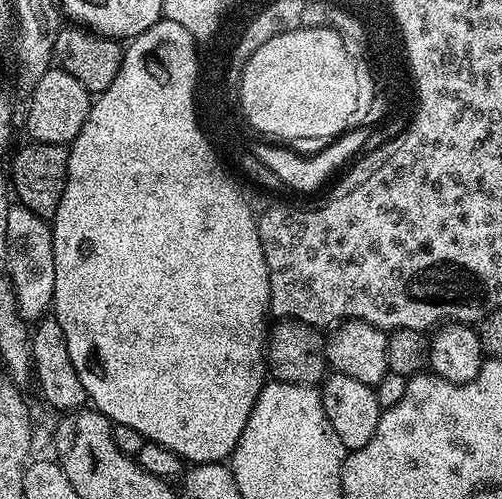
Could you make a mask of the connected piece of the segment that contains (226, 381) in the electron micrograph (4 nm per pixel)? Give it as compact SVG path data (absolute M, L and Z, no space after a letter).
M162 17L157 24L153 24L145 32L141 32L136 38L126 43L121 60L121 68L113 79L113 84L98 95L91 103L91 111L81 124L81 132L70 142L67 152L67 179L65 180L65 192L61 192L61 204L57 204L57 212L51 222L51 235L53 236L53 260L55 261L55 300L53 303L53 317L61 324L61 332L65 332L65 344L69 344L69 360L73 360L73 368L77 368L77 376L81 384L85 384L85 392L90 405L99 410L107 418L110 418L115 426L128 426L137 428L144 440L156 442L183 458L184 463L198 464L201 462L223 462L230 459L235 450L237 440L241 440L241 432L245 432L245 424L249 420L249 412L253 412L253 404L257 404L257 396L261 392L263 383L268 381L269 371L265 351L267 349L267 336L269 333L269 311L271 309L271 285L269 284L269 268L265 264L265 252L261 248L259 239L259 223L257 215L249 210L243 199L243 190L237 186L236 179L222 178L218 170L214 170L211 163L210 152L205 152L205 144L209 141L208 135L199 134L201 126L200 115L196 107L196 87L201 78L201 66L199 70L199 58L195 55L197 45L194 36L181 24Z

